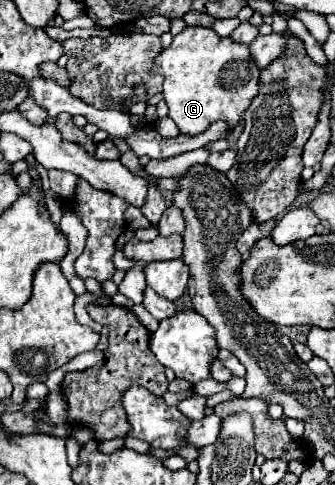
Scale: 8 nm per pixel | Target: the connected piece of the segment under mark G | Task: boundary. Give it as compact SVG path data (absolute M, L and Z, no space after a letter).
M185 27L179 35L175 35L171 47L159 53L157 65L161 65L165 73L163 95L165 103L169 105L169 117L177 123L181 133L191 137L203 133L211 123L219 119L225 119L235 127L259 89L259 67L249 53L249 45L237 45L231 37L219 37L209 27Z

